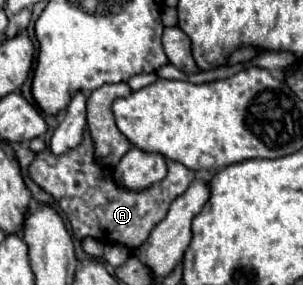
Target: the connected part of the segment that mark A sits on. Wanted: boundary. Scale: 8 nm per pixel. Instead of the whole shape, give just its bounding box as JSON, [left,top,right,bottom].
[30,131,196,249]

